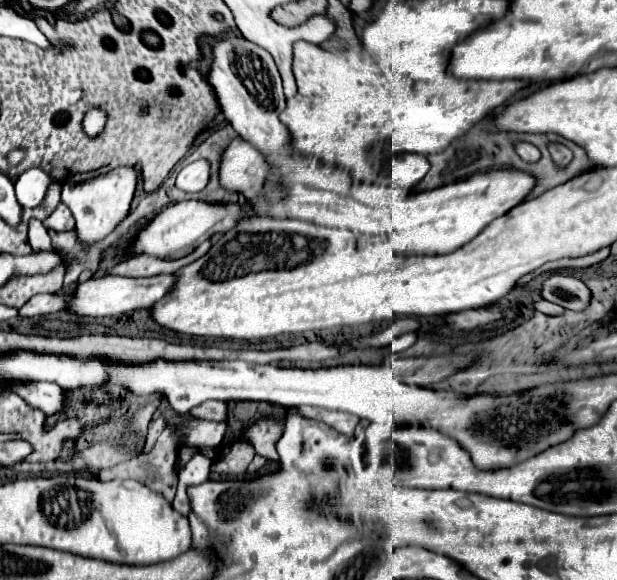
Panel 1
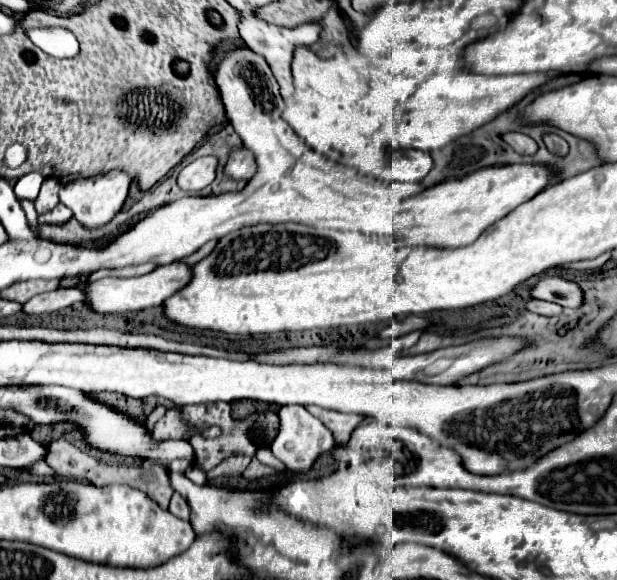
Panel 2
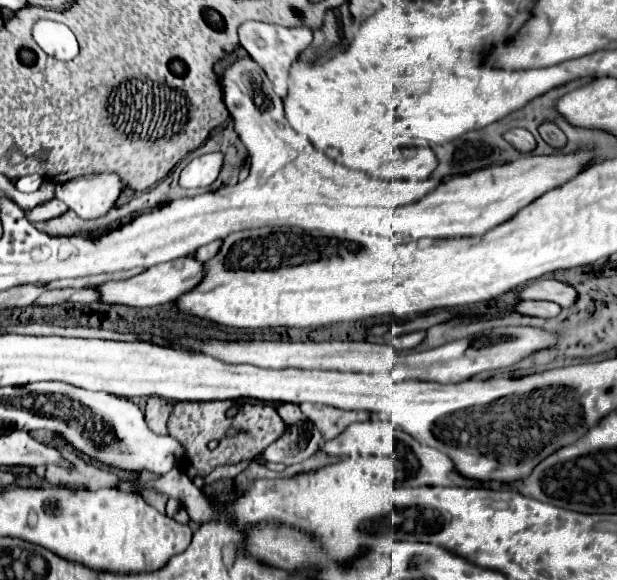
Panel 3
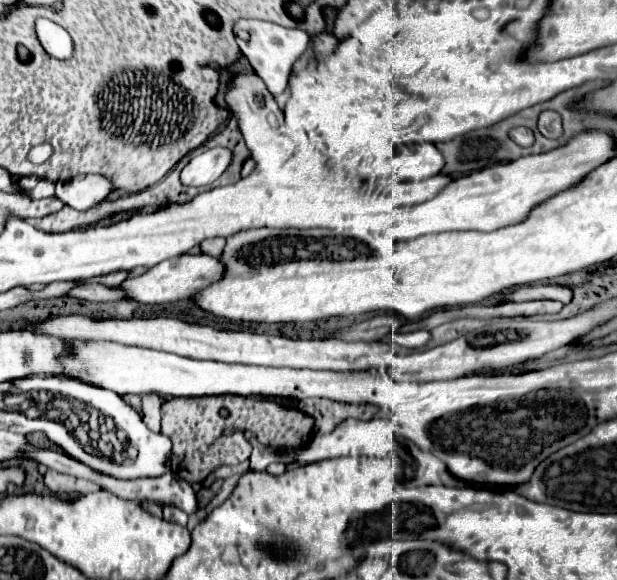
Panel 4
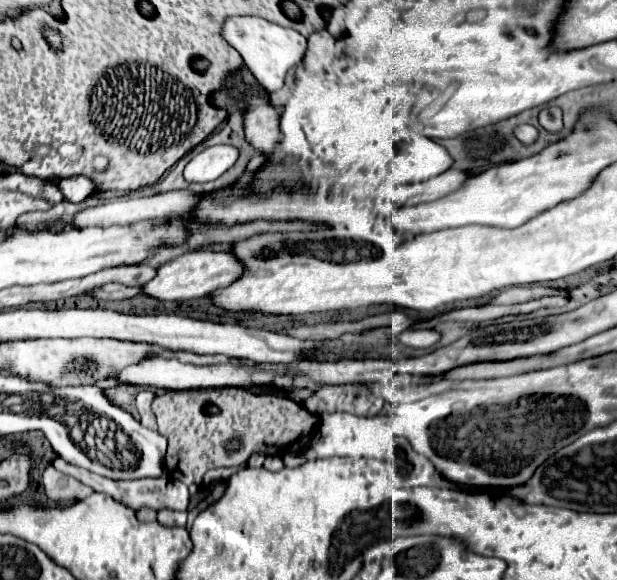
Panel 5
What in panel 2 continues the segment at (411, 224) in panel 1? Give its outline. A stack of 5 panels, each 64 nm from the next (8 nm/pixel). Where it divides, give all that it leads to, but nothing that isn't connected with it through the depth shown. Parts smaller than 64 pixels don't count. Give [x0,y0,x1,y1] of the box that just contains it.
[386,164,550,248]

